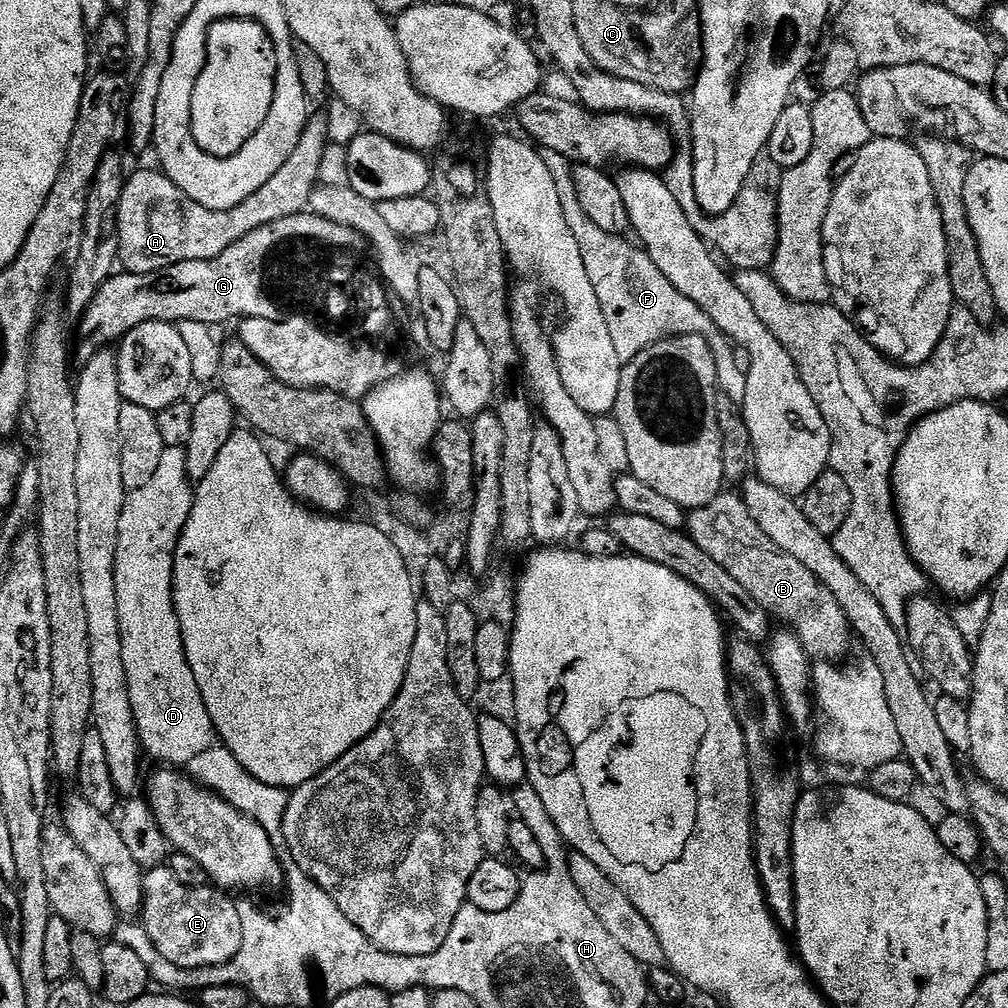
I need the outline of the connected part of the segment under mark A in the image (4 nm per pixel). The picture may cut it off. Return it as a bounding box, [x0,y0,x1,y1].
[118,119,329,274]

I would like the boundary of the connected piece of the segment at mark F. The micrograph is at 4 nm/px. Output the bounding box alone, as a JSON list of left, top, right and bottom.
[540,150,748,406]

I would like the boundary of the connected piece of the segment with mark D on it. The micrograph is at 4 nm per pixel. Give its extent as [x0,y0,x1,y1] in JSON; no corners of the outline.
[116,448,218,766]

